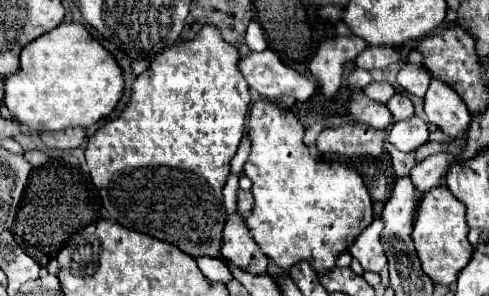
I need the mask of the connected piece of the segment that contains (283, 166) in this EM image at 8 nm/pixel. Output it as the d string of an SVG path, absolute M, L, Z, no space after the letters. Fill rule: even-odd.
M258 99L250 111L248 133L252 139L252 151L244 165L244 173L252 179L254 209L246 219L256 243L282 271L288 271L298 261L308 261L318 273L330 271L336 267L336 257L346 251L354 239L372 223L372 201L370 193L354 169L340 161L324 161L310 155L310 149L304 145L304 127L294 117L292 111L272 105L268 99Z

